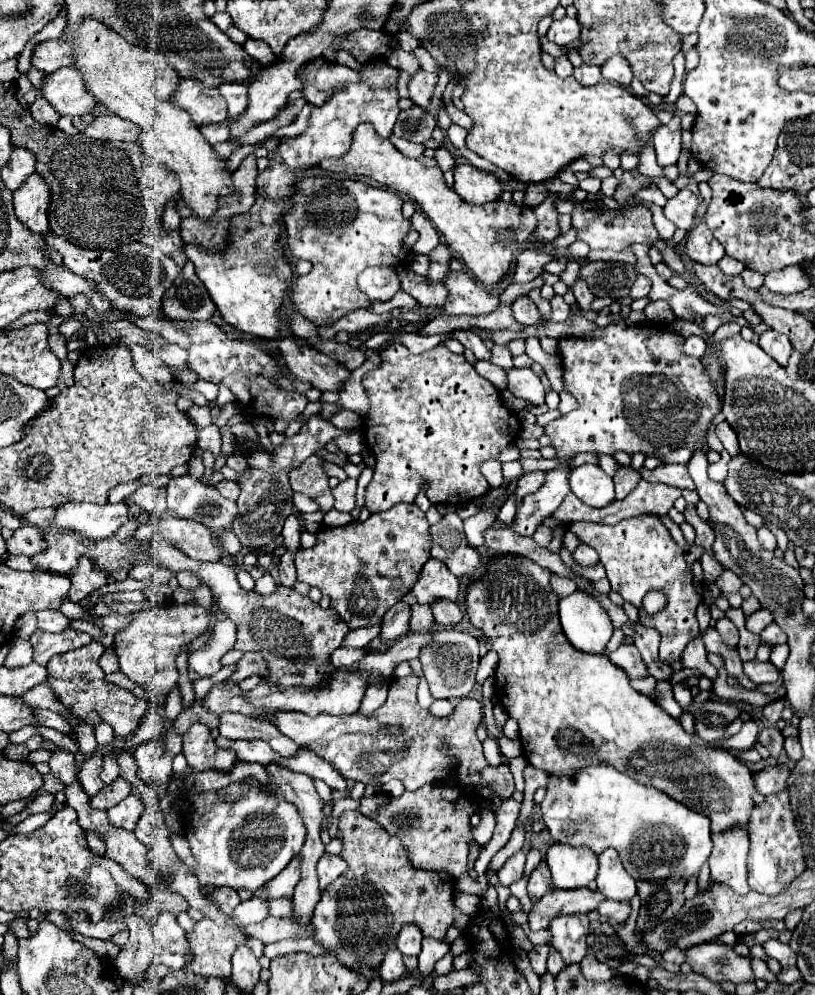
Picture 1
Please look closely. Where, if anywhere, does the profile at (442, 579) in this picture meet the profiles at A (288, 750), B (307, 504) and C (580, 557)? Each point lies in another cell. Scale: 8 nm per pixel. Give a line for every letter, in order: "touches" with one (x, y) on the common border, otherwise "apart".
A: apart
B: apart
C: apart

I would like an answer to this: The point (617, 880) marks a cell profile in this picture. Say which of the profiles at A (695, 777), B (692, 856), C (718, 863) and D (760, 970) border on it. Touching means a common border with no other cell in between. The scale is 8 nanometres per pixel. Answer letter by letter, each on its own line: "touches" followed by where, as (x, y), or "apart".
A: apart
B: touches (620, 861)
C: apart
D: apart

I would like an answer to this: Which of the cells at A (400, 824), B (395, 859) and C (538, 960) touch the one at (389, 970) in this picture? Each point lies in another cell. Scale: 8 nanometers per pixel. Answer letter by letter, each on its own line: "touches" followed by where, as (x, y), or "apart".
A: apart
B: touches (383, 956)
C: apart

